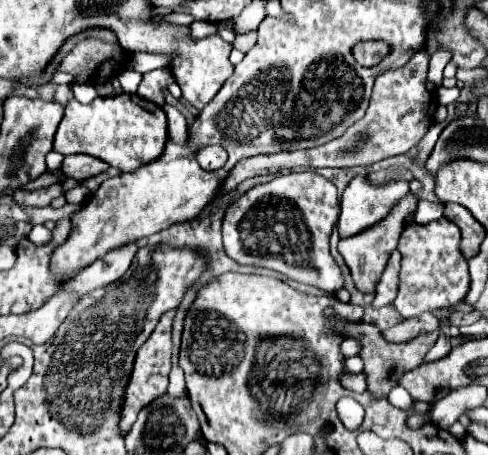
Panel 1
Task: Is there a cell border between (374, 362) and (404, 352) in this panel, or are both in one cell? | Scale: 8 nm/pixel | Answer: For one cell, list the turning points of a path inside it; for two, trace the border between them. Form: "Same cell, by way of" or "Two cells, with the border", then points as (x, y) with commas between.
Same cell, by way of (401, 359)

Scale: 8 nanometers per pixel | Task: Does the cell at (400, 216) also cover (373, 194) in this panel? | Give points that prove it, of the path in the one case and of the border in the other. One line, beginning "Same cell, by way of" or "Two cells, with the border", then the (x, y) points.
Two cells, with the border (370, 227), (382, 222), (390, 214), (391, 207), (394, 207), (395, 203), (399, 202), (399, 199), (402, 199), (410, 192)

